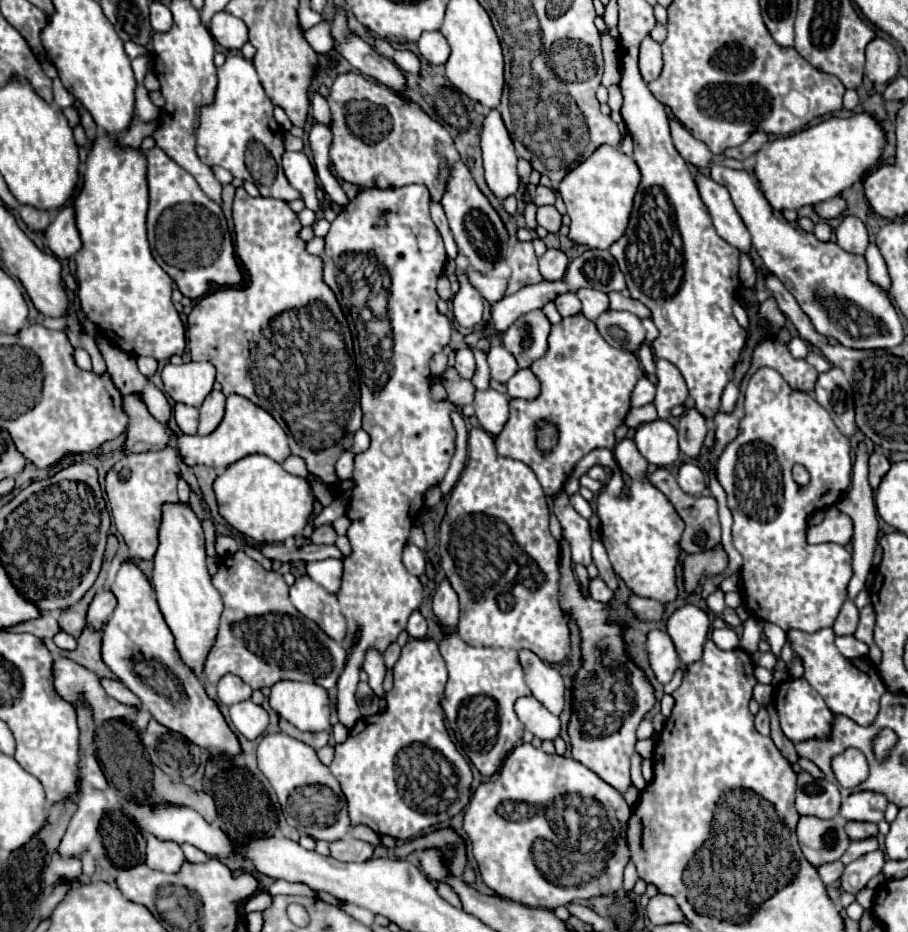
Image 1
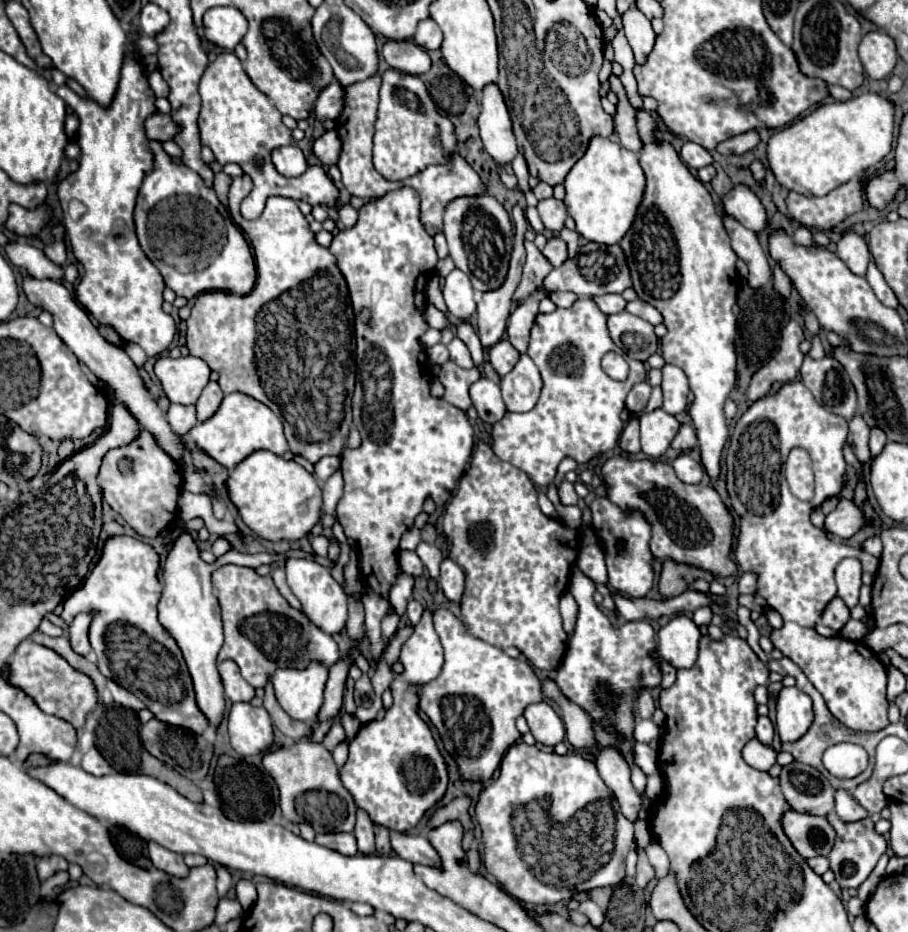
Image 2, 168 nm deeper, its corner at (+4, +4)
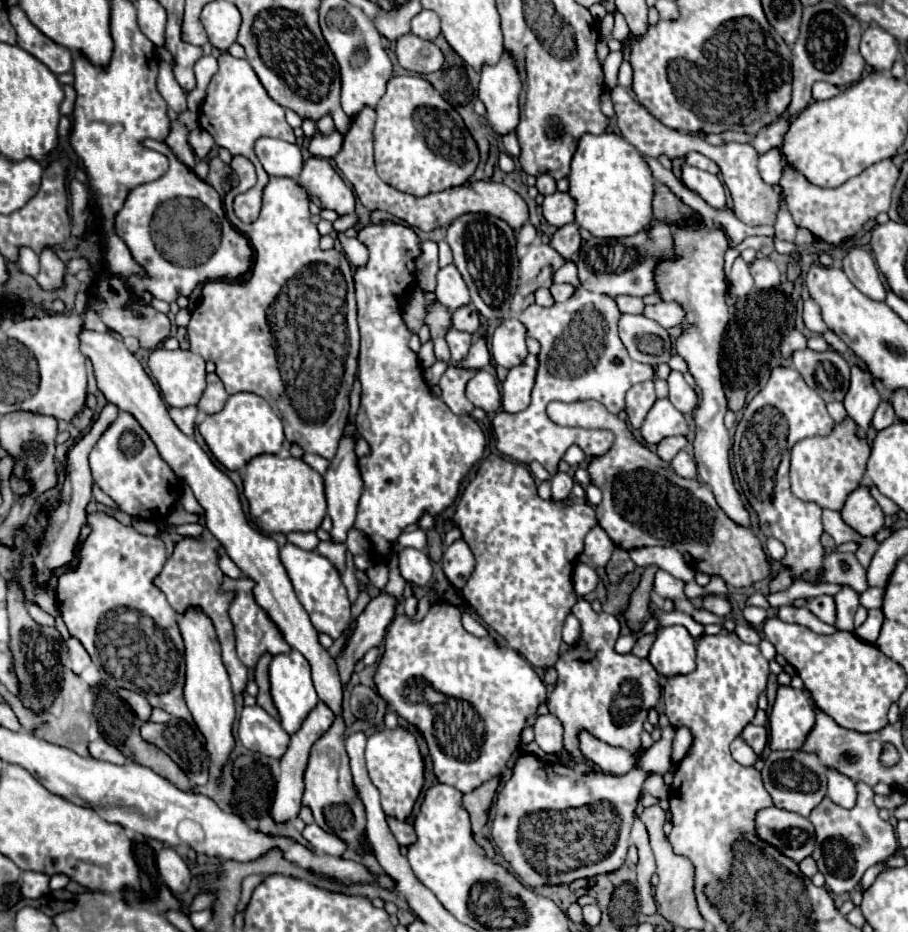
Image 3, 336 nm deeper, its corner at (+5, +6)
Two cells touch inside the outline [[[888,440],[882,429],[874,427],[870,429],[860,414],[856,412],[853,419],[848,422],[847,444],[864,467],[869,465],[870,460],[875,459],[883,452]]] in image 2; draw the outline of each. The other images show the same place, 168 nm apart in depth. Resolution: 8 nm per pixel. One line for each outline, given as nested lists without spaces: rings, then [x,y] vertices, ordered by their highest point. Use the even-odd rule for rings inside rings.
[[[856,412],[853,419],[848,422],[848,436],[846,443],[849,444],[851,451],[853,451],[859,463],[864,467],[867,467],[870,460],[872,460],[868,441],[870,441],[870,427],[863,421],[860,414]]]
[[[878,427],[870,429],[870,441],[868,441],[868,445],[870,447],[870,455],[872,459],[875,459],[875,457],[878,457],[878,455],[883,452],[883,448],[887,442],[888,440],[882,429],[879,429]]]

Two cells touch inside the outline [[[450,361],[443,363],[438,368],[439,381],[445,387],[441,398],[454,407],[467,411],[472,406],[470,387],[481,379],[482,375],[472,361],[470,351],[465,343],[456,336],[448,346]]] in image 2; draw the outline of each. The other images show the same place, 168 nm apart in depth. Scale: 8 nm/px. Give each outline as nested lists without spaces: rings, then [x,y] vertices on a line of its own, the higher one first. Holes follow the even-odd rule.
[[[457,336],[453,338],[451,343],[449,343],[448,350],[450,354],[450,360],[454,361],[458,367],[471,369],[472,367],[476,366],[474,361],[472,361],[468,347],[465,346],[465,343],[463,343],[461,339],[458,339]]]
[[[450,360],[440,365],[438,371],[441,371],[439,381],[445,387],[445,393],[441,393],[441,398],[466,412],[472,406],[470,387],[482,377],[477,366],[464,369]]]

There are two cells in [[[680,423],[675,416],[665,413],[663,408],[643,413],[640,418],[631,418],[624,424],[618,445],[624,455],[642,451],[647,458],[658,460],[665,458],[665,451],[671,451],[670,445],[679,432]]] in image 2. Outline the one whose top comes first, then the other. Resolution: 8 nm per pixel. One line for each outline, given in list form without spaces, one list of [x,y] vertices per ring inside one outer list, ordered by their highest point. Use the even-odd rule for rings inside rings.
[[[663,408],[643,413],[640,422],[640,448],[652,460],[665,458],[665,451],[671,451],[670,445],[679,432],[680,423],[675,416],[665,413]]]
[[[631,418],[624,424],[623,432],[618,439],[618,445],[623,450],[624,455],[636,454],[640,448],[640,422],[638,418]]]

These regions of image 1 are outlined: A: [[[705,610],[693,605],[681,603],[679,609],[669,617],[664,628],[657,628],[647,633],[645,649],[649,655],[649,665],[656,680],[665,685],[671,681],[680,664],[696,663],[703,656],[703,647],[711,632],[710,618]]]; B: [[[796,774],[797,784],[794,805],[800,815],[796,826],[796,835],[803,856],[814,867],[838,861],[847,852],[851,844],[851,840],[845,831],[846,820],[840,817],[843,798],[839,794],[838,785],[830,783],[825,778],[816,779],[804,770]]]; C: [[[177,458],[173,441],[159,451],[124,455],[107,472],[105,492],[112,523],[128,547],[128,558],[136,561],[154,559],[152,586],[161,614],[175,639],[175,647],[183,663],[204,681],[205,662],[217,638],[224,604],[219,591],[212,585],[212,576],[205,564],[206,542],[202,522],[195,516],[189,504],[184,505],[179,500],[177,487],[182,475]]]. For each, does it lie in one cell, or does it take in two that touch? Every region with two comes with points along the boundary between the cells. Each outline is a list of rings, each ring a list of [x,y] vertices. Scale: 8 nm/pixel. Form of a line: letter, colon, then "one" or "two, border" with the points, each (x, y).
A: two, border (664, 627), (672, 645), (680, 663)
B: two, border (800, 816), (812, 815), (820, 818), (833, 818), (837, 815), (839, 817)
C: two, border (179, 502), (167, 503), (161, 509), (154, 558)

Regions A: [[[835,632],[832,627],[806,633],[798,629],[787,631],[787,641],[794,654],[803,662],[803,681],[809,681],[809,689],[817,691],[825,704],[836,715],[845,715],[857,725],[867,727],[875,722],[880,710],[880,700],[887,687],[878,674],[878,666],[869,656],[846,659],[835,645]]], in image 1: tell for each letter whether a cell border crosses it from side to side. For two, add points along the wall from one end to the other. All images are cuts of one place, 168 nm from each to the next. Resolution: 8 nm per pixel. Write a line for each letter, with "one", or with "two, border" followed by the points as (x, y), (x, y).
A: one

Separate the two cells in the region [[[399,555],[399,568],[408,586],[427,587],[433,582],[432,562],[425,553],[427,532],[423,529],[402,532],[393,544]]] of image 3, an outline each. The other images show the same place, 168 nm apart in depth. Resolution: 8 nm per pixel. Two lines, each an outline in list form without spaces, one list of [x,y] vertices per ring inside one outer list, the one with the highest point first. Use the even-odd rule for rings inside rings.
[[[420,528],[409,533],[402,532],[394,542],[393,546],[396,548],[396,552],[406,549],[406,547],[425,550],[425,547],[427,547],[427,532]]]
[[[406,547],[397,552],[399,568],[408,586],[427,587],[433,582],[432,562],[425,550]]]

